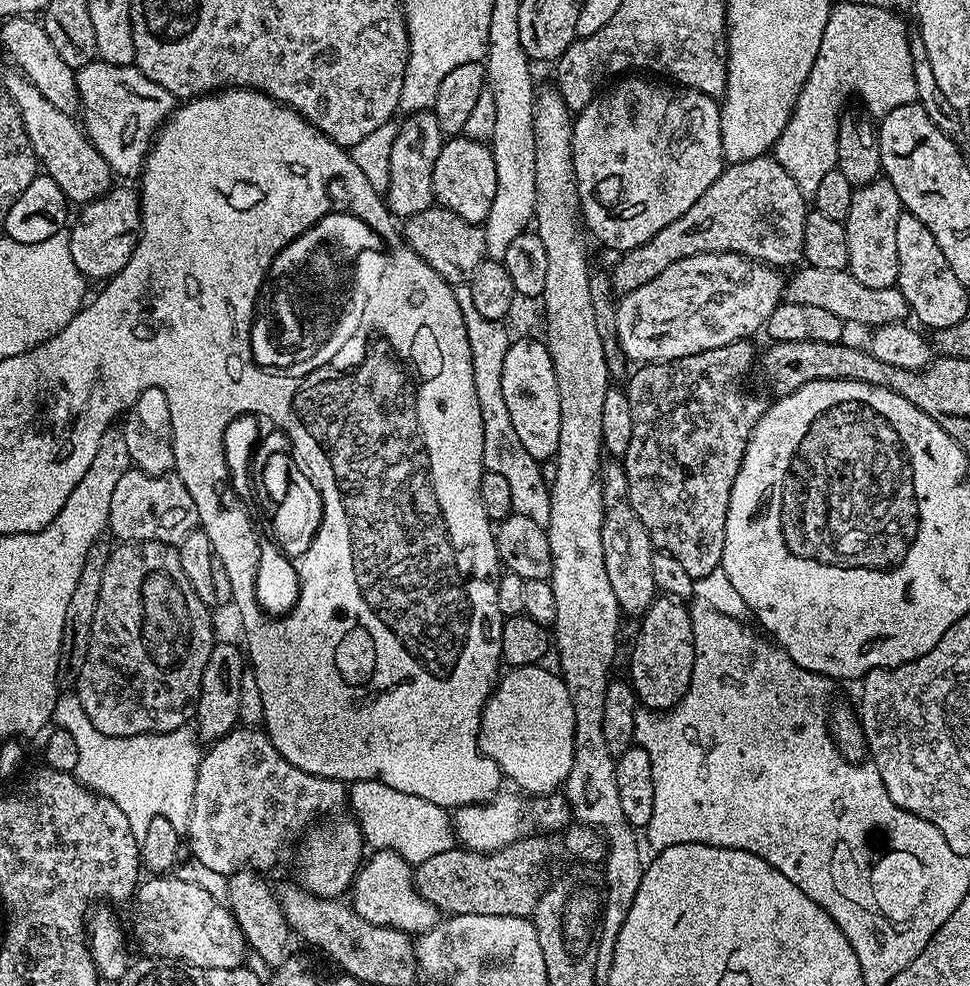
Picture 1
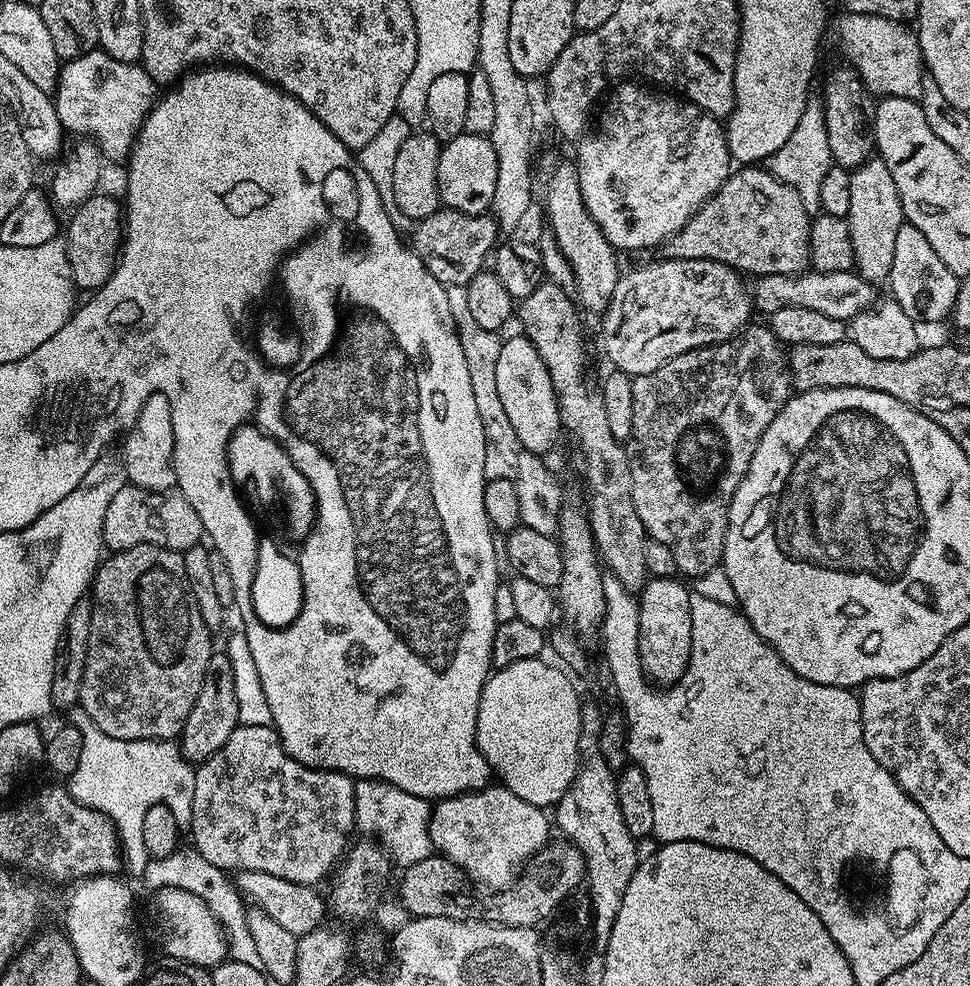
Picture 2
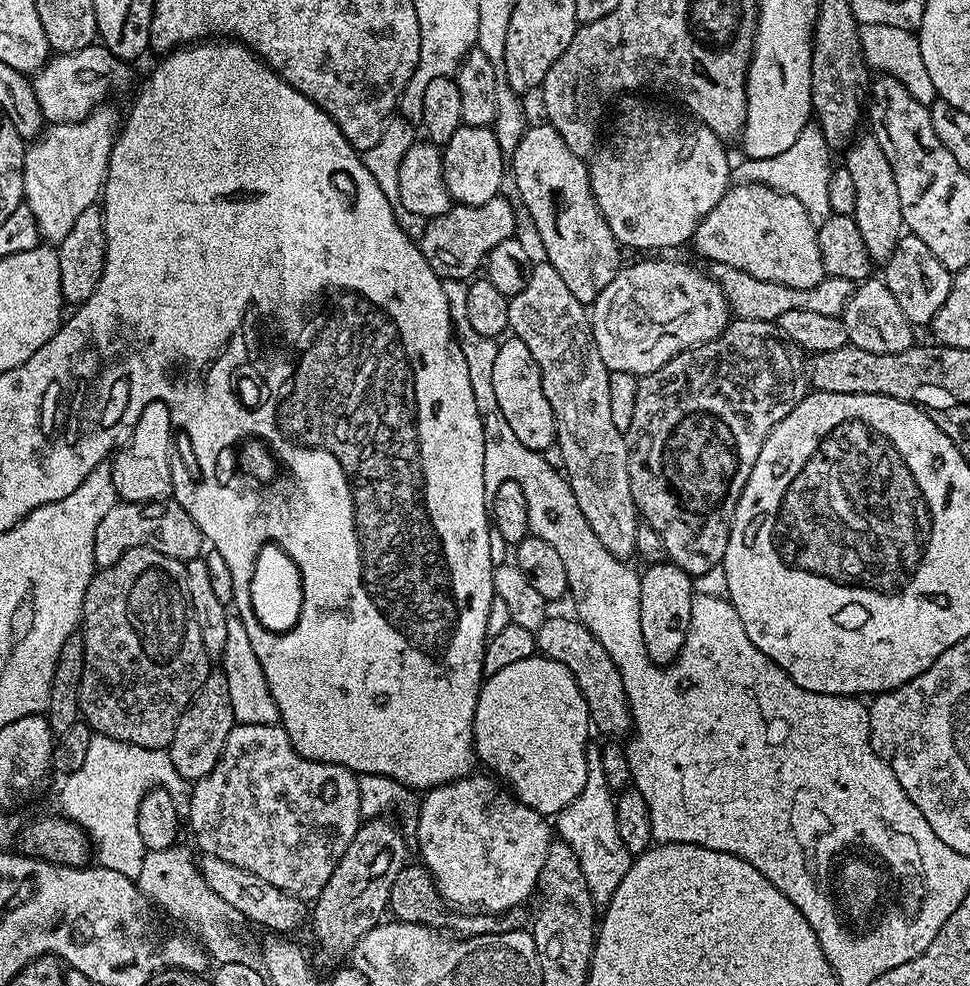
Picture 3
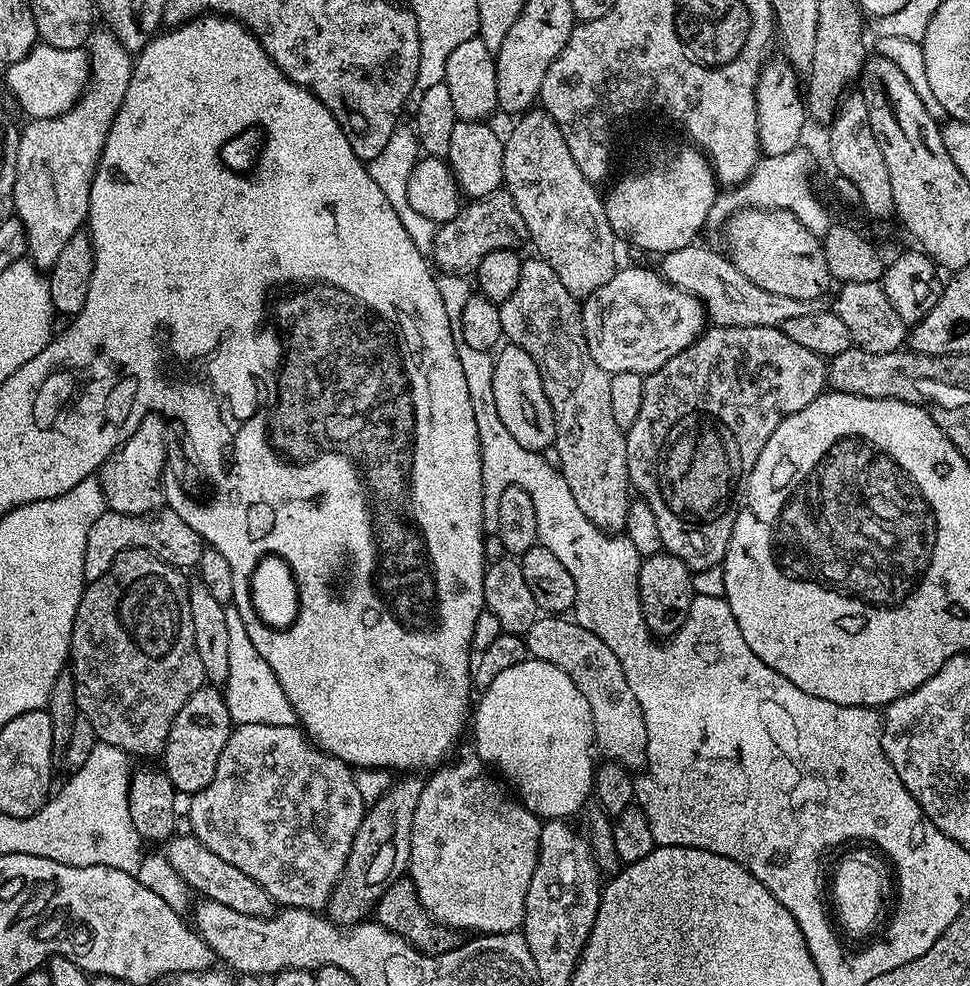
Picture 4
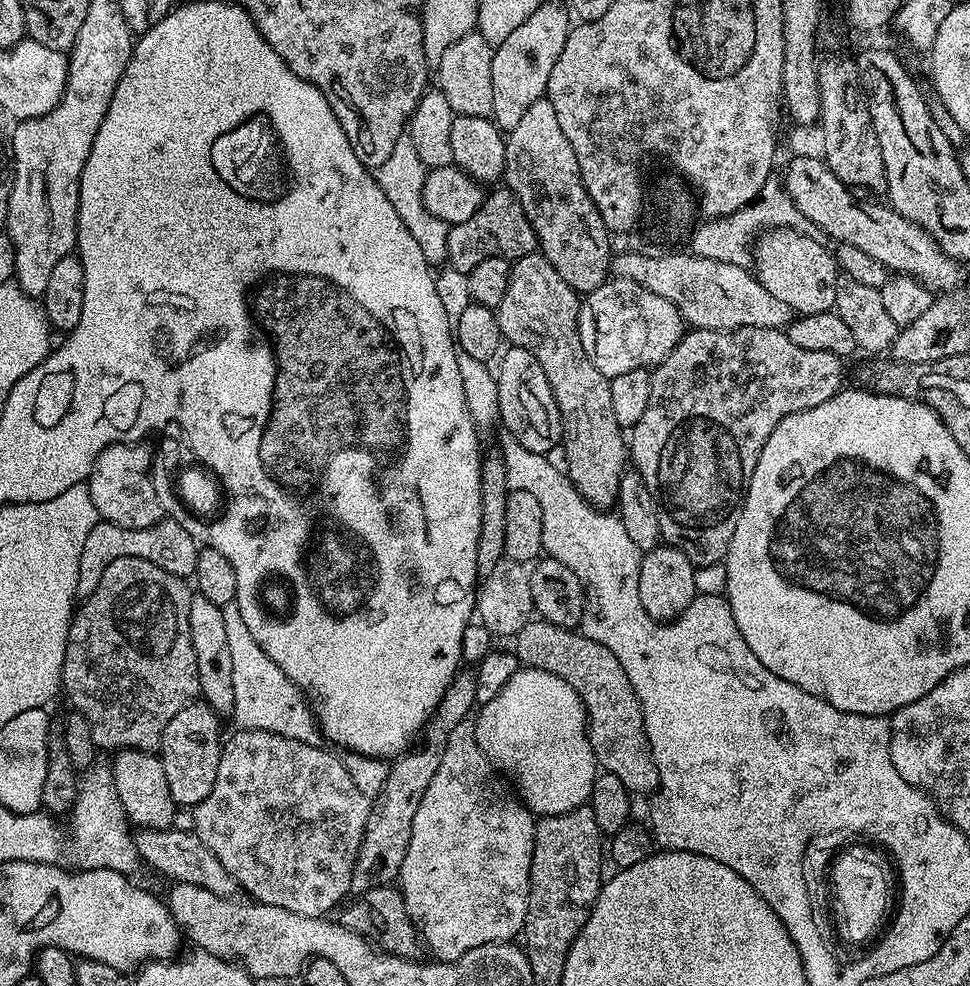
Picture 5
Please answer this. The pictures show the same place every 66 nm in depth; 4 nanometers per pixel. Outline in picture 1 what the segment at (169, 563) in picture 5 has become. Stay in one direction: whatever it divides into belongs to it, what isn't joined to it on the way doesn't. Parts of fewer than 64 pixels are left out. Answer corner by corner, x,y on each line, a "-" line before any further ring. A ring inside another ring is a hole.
133,466
118,478
118,486
114,486
107,531
113,532
117,541
153,540
178,546
186,534
197,531
199,523
198,506
194,506
190,490
186,490
175,474
149,474

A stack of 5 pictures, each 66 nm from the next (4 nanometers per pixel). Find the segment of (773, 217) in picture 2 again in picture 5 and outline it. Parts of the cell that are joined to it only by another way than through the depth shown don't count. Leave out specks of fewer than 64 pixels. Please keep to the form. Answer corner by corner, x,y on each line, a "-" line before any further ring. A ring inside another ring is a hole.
769,228
760,232
754,244
754,275
774,294
786,302
793,313
822,314
836,307
836,291
841,273
836,267
836,257
828,252
827,243
808,237
792,228

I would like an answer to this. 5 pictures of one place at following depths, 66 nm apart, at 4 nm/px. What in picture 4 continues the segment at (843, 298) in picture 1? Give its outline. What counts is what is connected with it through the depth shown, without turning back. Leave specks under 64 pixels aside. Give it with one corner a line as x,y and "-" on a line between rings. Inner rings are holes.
700,242
682,246
673,252
663,253
664,260
658,265
665,280
676,288
696,296
704,304
707,319
713,325
722,328
734,326
766,326
770,330
783,326
786,318
795,318
801,314
810,314
814,310
811,300
786,298
786,294
770,294
762,286
754,286
746,274
742,274
728,259
723,251
703,248

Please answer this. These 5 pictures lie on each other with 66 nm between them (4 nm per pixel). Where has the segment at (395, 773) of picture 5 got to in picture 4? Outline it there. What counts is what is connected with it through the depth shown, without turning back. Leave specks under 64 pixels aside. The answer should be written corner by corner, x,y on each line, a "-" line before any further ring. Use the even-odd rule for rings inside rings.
404,774
393,779
386,794
382,794
382,798
367,805
362,822
358,826
358,834
354,834
354,846
350,846
350,858
346,858
346,866
342,870
326,905
326,915
333,924
351,926
367,921
384,891
407,873
410,838
414,826
414,810
418,810
418,798
422,798
422,790
424,789
424,780
418,777
419,775
416,774

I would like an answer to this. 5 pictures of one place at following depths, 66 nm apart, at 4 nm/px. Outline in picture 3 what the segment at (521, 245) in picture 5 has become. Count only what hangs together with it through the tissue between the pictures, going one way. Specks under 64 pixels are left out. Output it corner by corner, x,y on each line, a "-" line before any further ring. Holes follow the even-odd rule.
506,196
490,198
490,202
482,202
482,206
453,203
446,214
431,217
425,223
424,232
418,237
418,247
441,281
471,281
481,271
490,250
494,250
498,242
506,242
517,235
516,212

